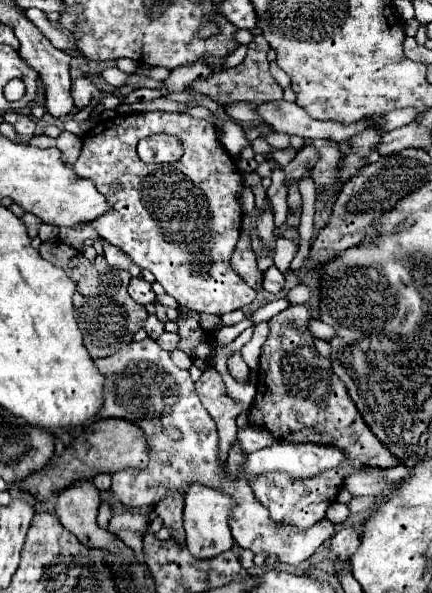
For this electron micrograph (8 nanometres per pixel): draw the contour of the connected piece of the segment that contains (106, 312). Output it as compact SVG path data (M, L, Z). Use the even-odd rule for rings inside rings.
M43 242L39 254L55 266L63 268L67 276L77 284L77 292L73 296L73 312L79 330L83 332L83 344L89 350L91 358L111 356L133 342L135 332L145 324L147 310L127 294L131 280L131 274L127 270L109 266L103 256L87 260L79 250L73 250L71 246L61 242Z

